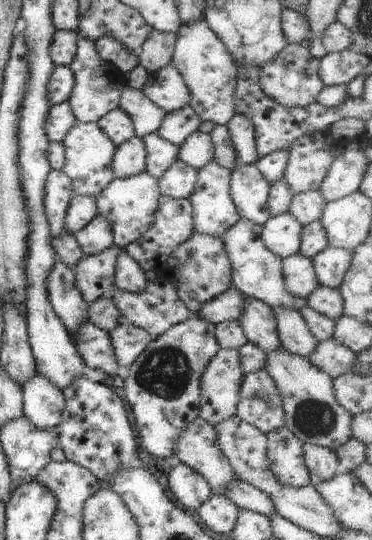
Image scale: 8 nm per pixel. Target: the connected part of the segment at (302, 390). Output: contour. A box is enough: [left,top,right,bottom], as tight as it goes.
[265,349,352,452]

